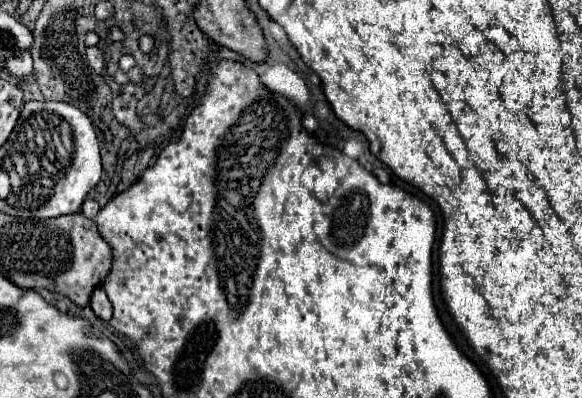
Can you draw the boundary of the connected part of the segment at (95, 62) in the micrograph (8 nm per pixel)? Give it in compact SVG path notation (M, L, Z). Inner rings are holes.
M88 48L86 56L88 56L88 62L90 62L90 68L94 72L102 72L102 68L104 68L104 52L100 48Z

